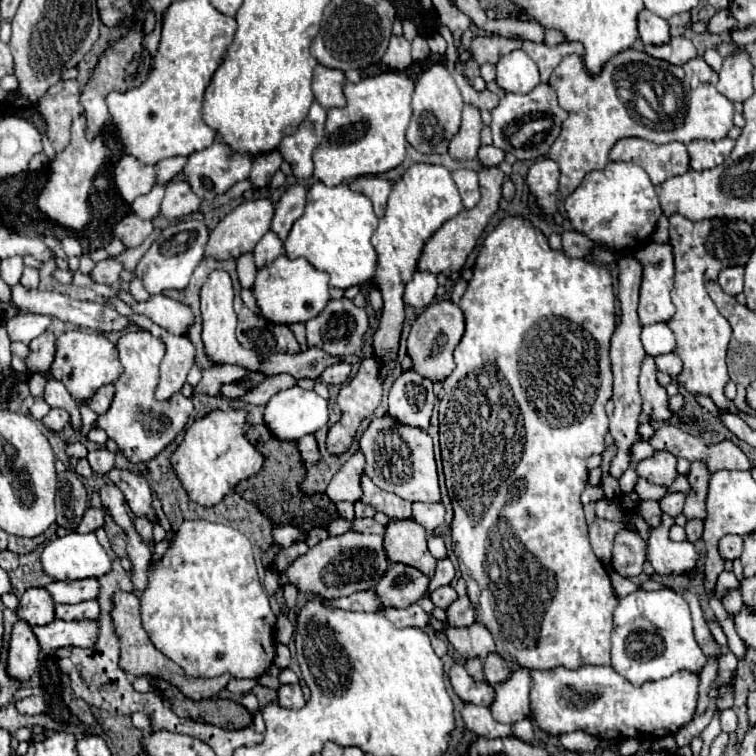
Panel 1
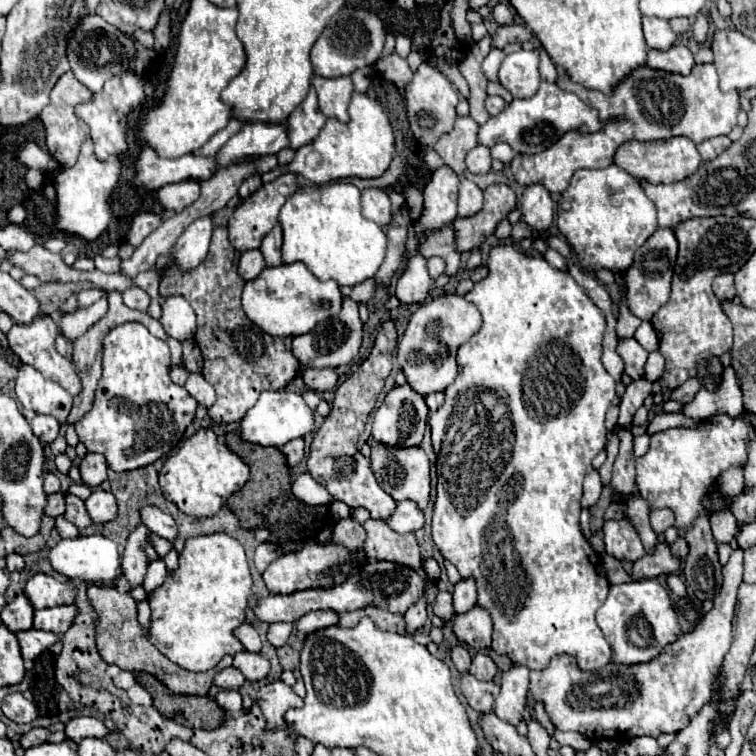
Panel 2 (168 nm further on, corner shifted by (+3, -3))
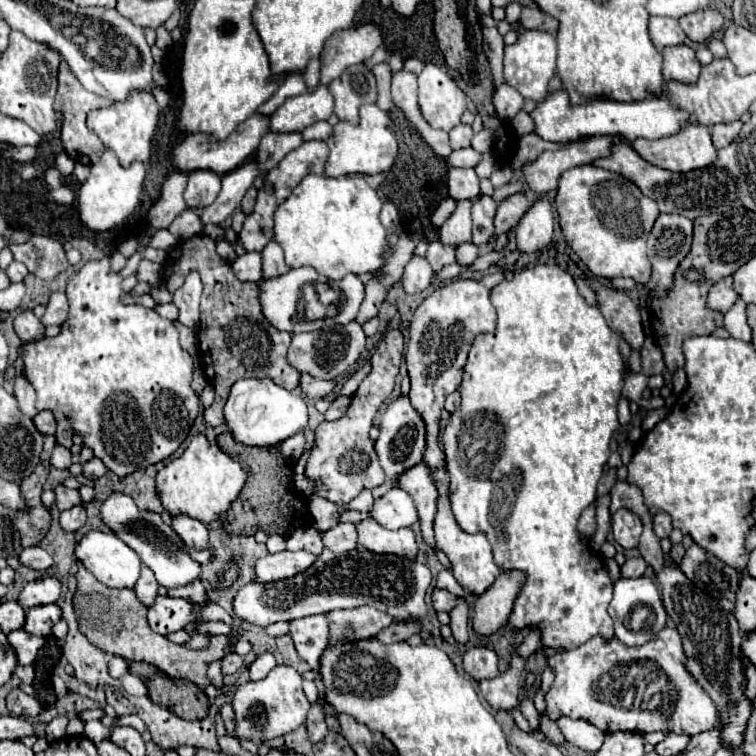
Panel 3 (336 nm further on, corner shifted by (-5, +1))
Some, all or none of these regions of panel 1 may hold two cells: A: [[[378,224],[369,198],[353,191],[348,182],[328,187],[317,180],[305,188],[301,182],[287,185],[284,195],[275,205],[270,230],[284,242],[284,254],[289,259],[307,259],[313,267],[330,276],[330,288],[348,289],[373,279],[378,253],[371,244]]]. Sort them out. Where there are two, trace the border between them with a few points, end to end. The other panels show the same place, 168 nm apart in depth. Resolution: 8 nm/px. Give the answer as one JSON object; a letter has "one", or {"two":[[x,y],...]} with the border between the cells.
{"A":{"two":[[308,188],[306,190],[303,212],[292,223],[292,227],[284,242]]}}

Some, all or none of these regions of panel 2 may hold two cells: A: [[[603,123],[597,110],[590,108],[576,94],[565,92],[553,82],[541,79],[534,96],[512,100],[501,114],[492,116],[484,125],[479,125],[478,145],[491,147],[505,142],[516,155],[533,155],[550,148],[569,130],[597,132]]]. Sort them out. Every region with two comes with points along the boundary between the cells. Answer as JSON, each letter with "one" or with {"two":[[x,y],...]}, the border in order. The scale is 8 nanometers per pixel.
{"A":"one"}

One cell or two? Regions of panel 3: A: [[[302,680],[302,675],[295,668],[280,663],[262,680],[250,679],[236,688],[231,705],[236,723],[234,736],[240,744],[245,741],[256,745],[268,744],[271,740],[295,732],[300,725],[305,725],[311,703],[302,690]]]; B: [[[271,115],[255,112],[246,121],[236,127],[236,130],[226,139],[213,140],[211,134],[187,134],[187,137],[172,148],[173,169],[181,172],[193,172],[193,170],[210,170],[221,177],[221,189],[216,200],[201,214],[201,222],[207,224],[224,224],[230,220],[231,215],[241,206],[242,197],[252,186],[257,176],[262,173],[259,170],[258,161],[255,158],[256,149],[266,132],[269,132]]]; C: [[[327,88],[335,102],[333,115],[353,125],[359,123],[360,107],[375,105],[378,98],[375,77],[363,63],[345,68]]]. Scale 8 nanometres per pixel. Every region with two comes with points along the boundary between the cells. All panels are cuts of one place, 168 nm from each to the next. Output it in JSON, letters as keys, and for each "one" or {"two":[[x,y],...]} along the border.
{"A":"one","B":{"two":[[253,156],[236,167],[220,176]]},"C":"one"}

